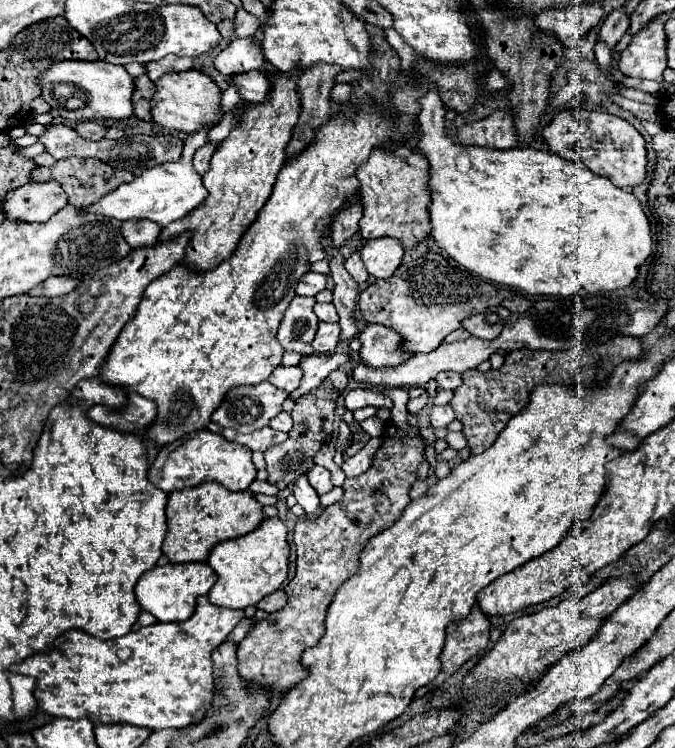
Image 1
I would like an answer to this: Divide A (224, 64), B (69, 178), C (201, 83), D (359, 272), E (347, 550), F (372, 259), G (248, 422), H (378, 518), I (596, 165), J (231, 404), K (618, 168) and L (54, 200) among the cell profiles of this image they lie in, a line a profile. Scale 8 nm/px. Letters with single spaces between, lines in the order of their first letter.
A
B
C
D
E H
F
G J
I K
L

